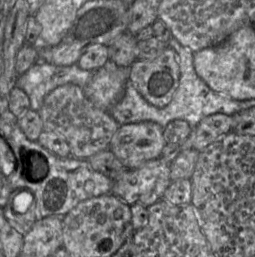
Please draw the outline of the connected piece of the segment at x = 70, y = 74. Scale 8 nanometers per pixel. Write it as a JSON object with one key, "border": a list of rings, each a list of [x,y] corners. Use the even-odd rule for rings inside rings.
{"border":[[[37,61],[25,73],[19,75],[16,86],[22,89],[30,99],[30,109],[39,111],[46,95],[55,88],[73,83],[85,88],[94,71],[83,70],[80,66],[56,66],[44,61]]]}

